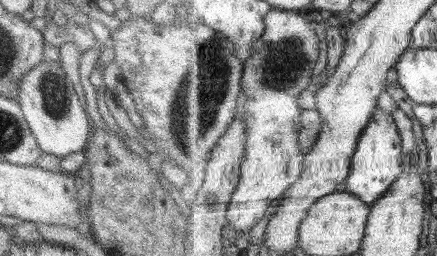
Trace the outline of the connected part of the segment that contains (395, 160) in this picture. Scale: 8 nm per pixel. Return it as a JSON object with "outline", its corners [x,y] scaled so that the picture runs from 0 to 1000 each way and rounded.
{"outline":[[[865,422],[854,469],[847,469],[844,492],[833,500],[824,531],[817,594],[808,602],[805,672],[787,715],[792,742],[822,766],[849,805],[920,688],[920,629],[920,547],[902,484],[902,461],[883,445],[874,422]]]}

